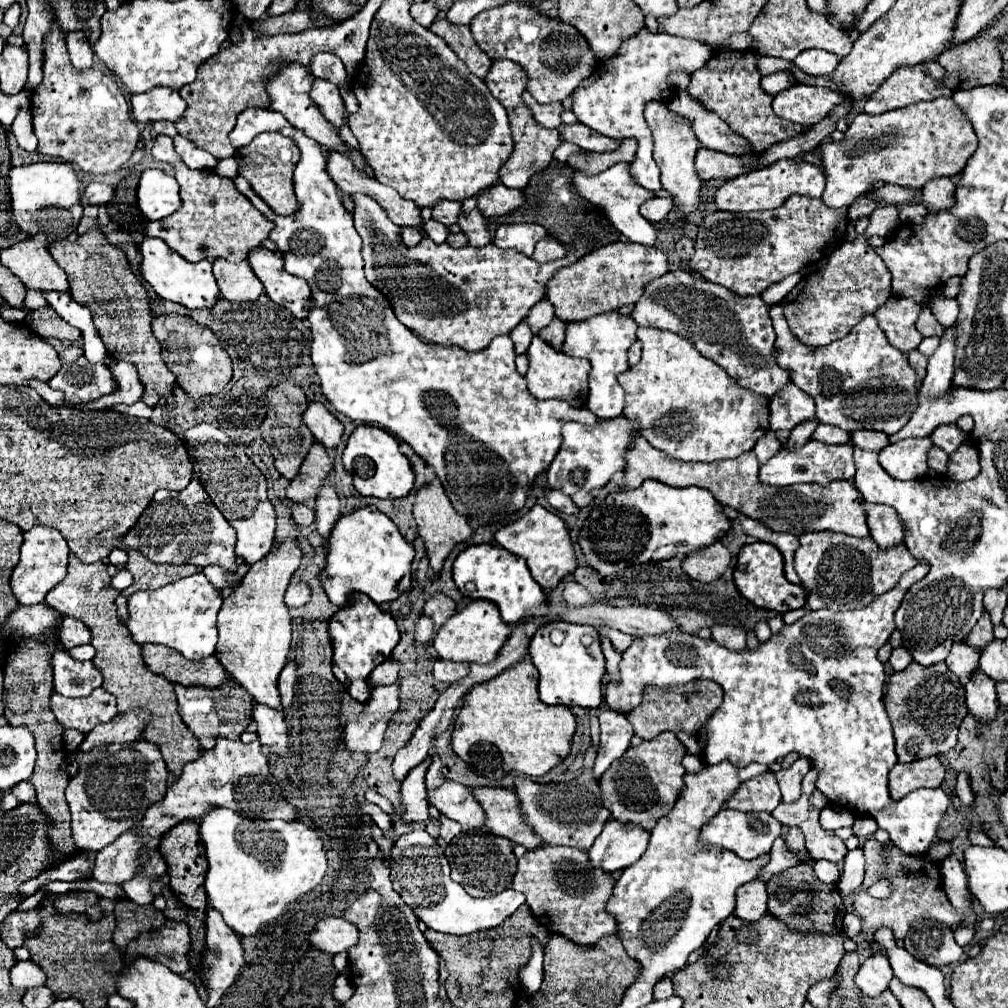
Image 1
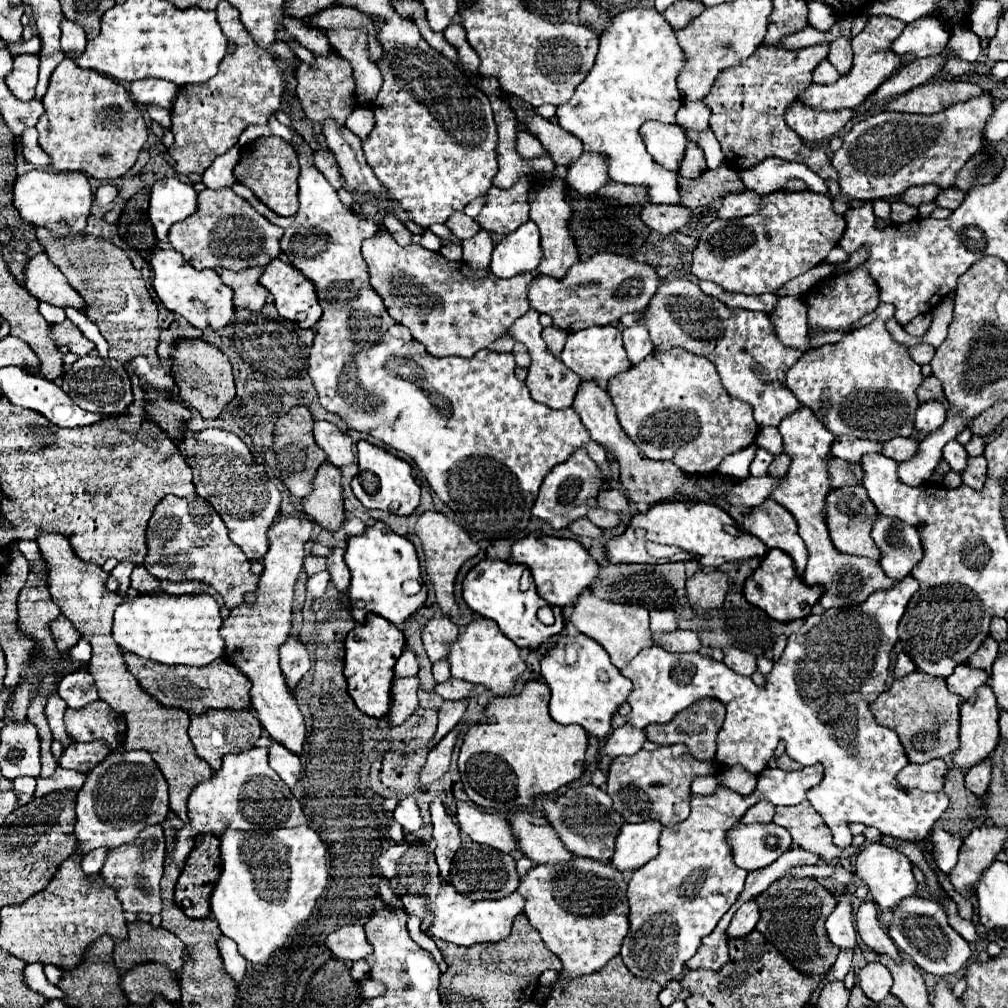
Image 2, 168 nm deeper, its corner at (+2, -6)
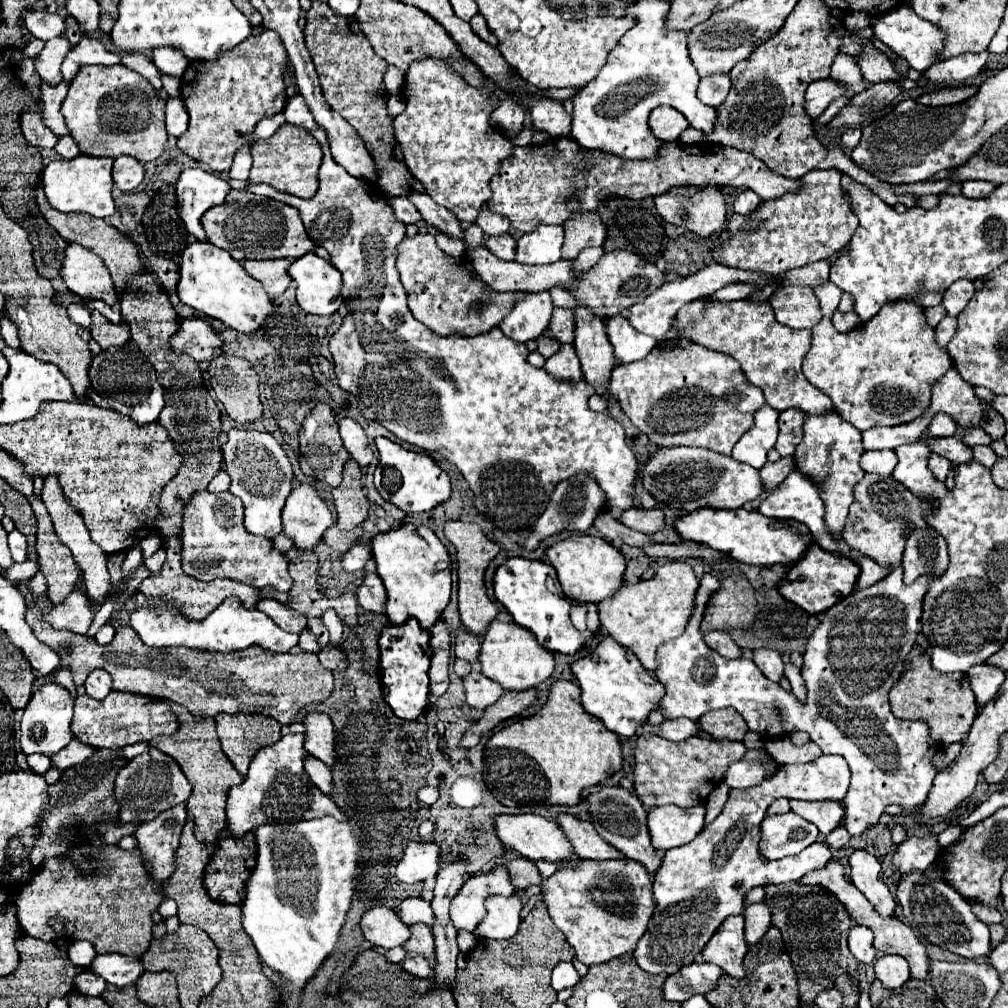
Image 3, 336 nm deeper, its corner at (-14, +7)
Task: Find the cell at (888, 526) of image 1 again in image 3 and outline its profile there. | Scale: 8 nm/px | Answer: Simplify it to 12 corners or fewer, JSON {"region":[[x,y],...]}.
{"region":[[936,530],[908,536],[904,582],[938,578],[948,568],[946,542]]}

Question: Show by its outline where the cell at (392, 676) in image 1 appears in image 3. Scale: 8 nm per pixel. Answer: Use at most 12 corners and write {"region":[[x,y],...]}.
{"region":[[446,622],[432,626],[432,650],[450,648],[452,636]]}

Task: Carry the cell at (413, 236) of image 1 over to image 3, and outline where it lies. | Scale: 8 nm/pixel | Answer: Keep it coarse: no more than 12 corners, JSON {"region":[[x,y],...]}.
{"region":[[404,196],[392,200],[396,218],[404,224],[422,220]]}

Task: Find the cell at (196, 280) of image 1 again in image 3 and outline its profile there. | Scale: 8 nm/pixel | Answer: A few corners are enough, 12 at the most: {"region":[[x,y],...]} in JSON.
{"region":[[210,242],[182,252],[178,296],[254,336],[274,312],[262,284]]}

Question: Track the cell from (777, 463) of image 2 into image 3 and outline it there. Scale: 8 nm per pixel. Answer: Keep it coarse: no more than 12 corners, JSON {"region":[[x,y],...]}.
{"region":[[780,458],[760,470],[766,492],[776,490],[788,476],[794,458]]}

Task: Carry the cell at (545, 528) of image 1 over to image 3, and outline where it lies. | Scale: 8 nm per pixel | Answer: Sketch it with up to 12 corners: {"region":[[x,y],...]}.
{"region":[[574,534],[546,552],[568,598],[602,602],[620,590],[624,556]]}

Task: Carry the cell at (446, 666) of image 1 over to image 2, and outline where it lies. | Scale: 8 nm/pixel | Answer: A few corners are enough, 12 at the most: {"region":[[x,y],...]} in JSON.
{"region":[[452,679],[436,685],[444,699],[476,695],[472,683]]}

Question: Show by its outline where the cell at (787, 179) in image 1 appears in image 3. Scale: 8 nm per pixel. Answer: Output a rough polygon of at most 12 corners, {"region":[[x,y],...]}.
{"region":[[752,190],[738,194],[736,214],[752,214],[760,206],[758,194]]}

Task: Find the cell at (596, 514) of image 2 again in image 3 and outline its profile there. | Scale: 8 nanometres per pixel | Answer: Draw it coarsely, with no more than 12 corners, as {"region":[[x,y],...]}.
{"region":[[628,510],[622,524],[656,534],[664,528],[662,510]]}

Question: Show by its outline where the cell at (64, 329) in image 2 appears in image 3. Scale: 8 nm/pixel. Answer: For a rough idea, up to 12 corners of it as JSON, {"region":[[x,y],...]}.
{"region":[[94,320],[92,338],[102,346],[124,346],[128,324]]}

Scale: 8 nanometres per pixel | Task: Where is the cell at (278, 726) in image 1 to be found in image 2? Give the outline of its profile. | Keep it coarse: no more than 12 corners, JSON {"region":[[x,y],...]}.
{"region":[[274,739],[268,763],[288,787],[296,785],[300,759]]}

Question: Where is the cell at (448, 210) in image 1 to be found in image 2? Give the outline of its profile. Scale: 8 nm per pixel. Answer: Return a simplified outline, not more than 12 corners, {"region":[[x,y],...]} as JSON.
{"region":[[462,211],[448,219],[446,227],[454,237],[472,237],[480,229]]}

